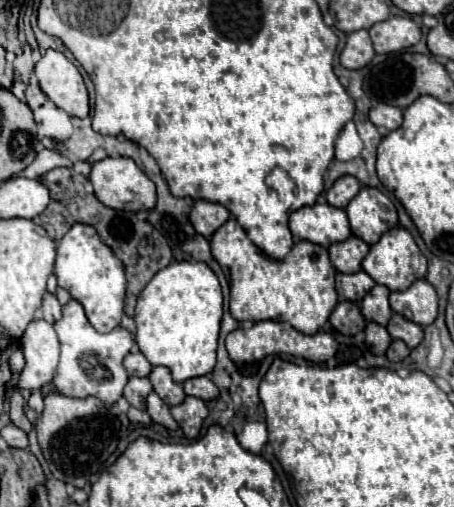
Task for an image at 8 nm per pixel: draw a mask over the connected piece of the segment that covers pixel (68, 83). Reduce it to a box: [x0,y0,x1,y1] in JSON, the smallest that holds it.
[35,50,89,118]

